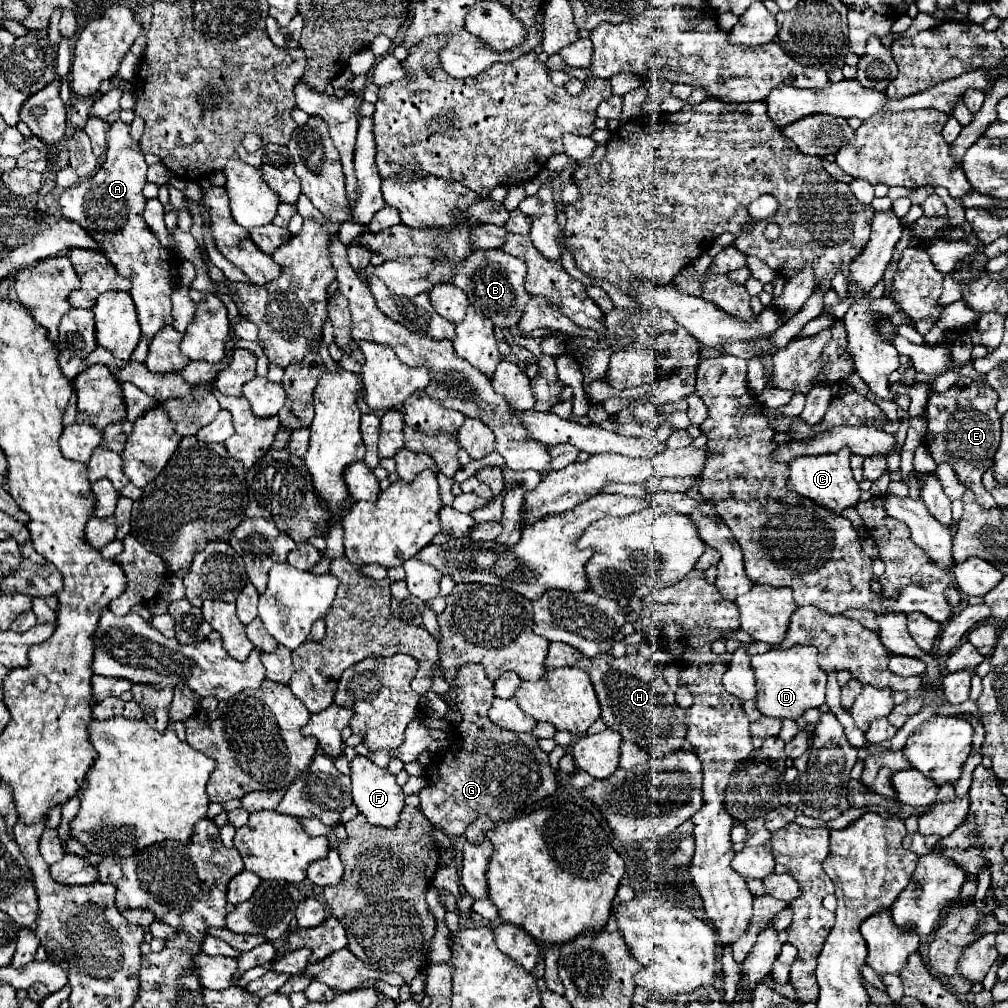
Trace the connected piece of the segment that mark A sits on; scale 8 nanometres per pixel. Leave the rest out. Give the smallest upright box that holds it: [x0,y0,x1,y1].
[58,120,180,338]

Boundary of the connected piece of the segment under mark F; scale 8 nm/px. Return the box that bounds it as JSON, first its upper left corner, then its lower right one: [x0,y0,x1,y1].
[350,756,404,828]

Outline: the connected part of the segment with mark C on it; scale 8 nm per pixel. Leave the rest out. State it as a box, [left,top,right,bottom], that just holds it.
[787,450,860,514]

